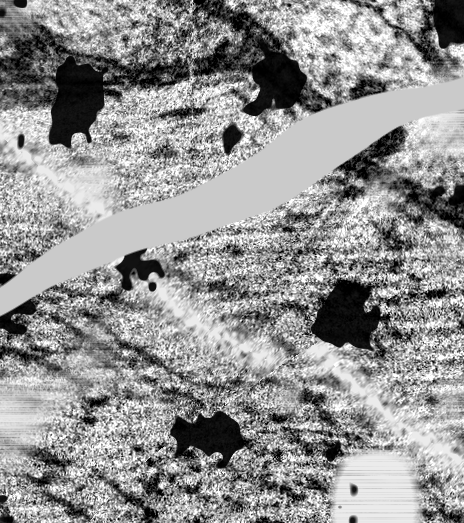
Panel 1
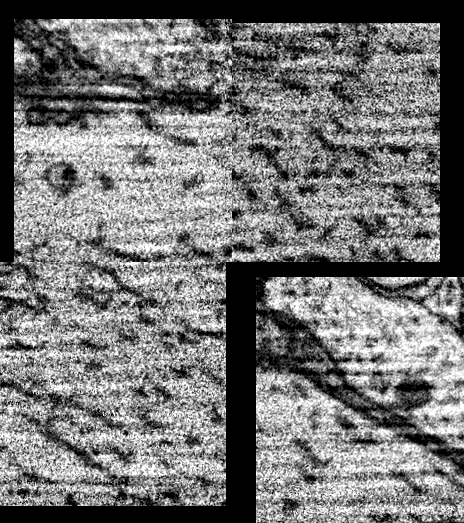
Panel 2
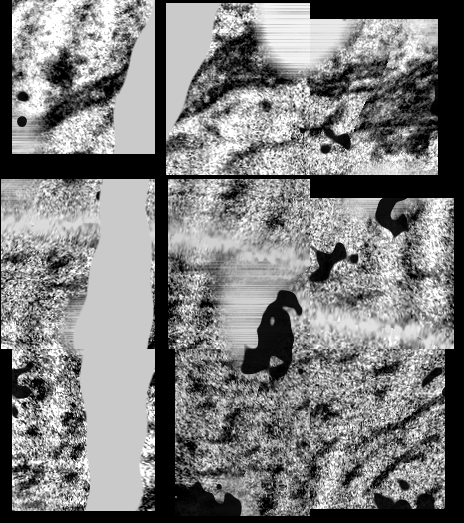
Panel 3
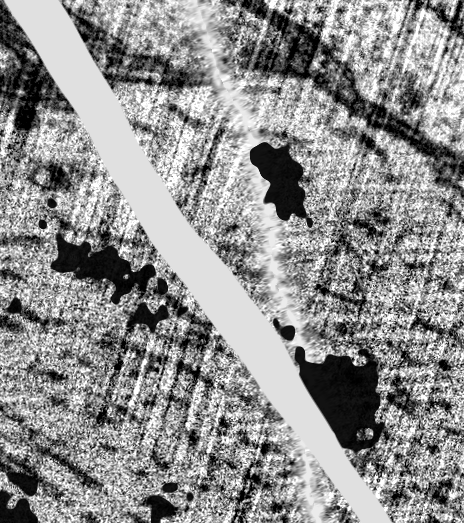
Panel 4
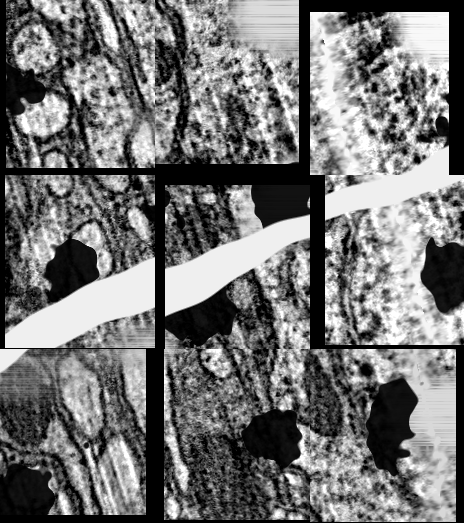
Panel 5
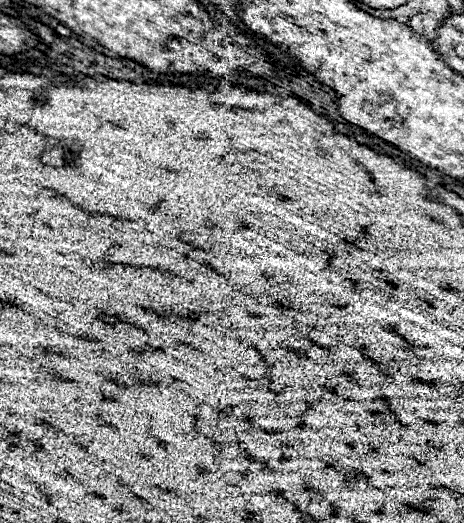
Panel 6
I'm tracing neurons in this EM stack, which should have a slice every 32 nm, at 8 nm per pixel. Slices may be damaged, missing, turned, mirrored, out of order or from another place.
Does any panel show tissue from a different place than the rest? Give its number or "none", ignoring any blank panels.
5

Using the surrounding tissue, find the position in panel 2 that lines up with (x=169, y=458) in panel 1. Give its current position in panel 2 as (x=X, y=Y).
(x=144, y=431)

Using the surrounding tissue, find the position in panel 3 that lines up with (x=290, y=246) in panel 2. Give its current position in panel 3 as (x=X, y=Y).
(x=231, y=463)

